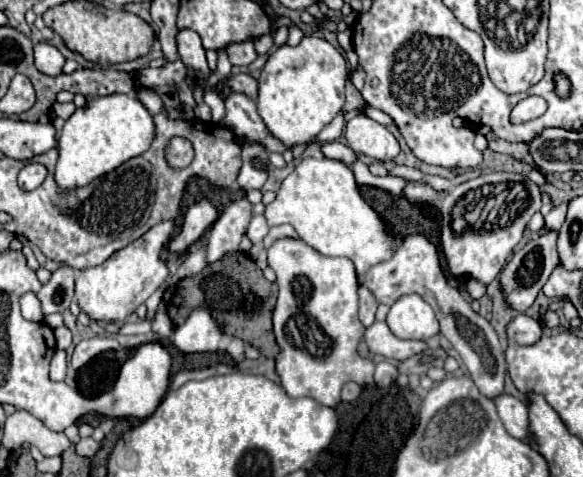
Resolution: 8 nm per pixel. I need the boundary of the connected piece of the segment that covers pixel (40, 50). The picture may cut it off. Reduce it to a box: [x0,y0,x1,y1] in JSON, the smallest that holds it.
[34,43,66,77]

